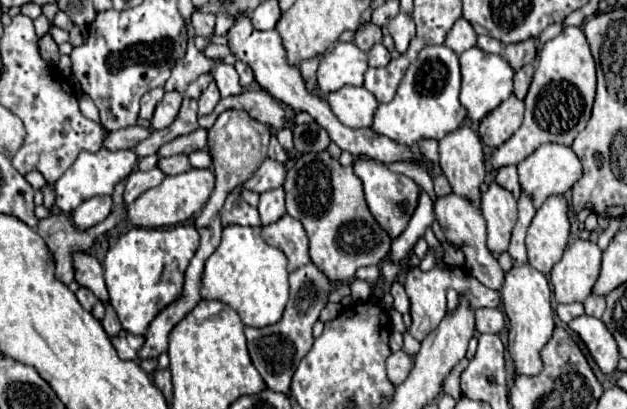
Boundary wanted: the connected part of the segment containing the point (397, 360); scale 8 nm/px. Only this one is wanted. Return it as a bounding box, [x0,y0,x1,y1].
[387,350,413,386]

